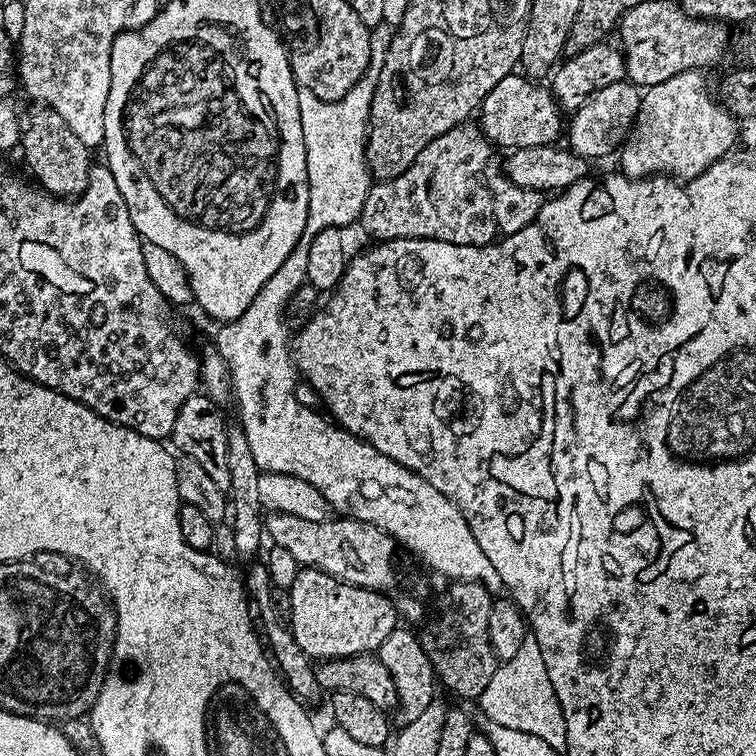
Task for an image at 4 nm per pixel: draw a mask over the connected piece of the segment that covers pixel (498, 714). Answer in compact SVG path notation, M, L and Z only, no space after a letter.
M530 634L522 642L520 653L499 665L494 678L491 679L485 692L478 699L478 705L484 711L483 719L485 721L493 720L498 722L498 726L506 726L510 730L522 730L522 734L534 734L534 738L542 738L542 742L546 742L546 746L552 746L554 750L561 753L567 749L564 708L554 694L554 686L550 686L550 674L546 674L546 662L542 662L542 650L536 639Z

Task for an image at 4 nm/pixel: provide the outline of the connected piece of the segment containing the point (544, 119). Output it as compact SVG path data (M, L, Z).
M523 74L502 78L502 82L498 82L498 86L494 86L494 90L490 90L490 94L486 94L486 98L480 103L479 116L480 131L489 144L500 150L515 150L543 144L555 145L559 141L556 139L559 136L561 139L562 136L562 109L557 104L556 97L543 83L533 82Z

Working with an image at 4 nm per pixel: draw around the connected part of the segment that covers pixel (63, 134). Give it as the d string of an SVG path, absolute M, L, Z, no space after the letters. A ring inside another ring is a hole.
M52 112L48 124L32 124L23 129L22 149L24 160L33 172L35 183L52 196L75 198L83 194L88 185L90 170L94 163L90 158L90 149L66 126L66 118L62 114Z

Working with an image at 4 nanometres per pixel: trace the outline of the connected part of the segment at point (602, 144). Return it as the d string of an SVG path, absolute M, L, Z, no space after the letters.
M619 80L605 89L598 90L571 117L572 124L566 130L566 142L572 152L587 160L612 155L619 149L632 131L633 122L640 112L642 94L639 87L628 80Z

